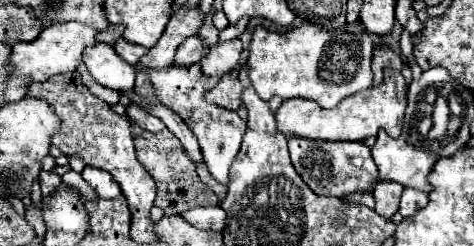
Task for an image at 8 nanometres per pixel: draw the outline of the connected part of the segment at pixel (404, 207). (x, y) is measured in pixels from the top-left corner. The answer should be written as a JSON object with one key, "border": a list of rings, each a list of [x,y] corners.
{"border":[[[404,189],[402,193],[402,201],[400,201],[400,215],[404,219],[414,217],[414,213],[424,207],[428,203],[428,195],[422,191],[414,191],[414,189]]]}

